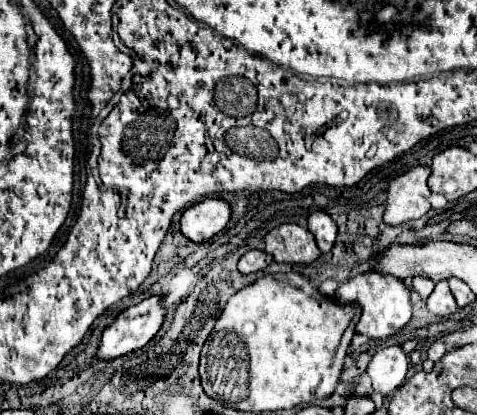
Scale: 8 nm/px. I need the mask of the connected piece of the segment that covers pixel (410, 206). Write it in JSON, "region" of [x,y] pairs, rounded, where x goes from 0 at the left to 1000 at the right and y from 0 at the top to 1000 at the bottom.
{"region":[[[878,398],[820,436],[811,455],[816,480],[803,518],[803,533],[811,542],[841,542],[849,533],[878,528],[904,504],[899,489],[904,460],[895,451],[899,422],[904,407]]]}

